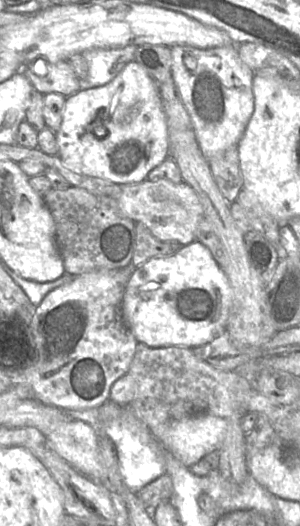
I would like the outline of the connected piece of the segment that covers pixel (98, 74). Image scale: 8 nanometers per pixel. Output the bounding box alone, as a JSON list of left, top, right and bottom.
[80,45,139,89]

